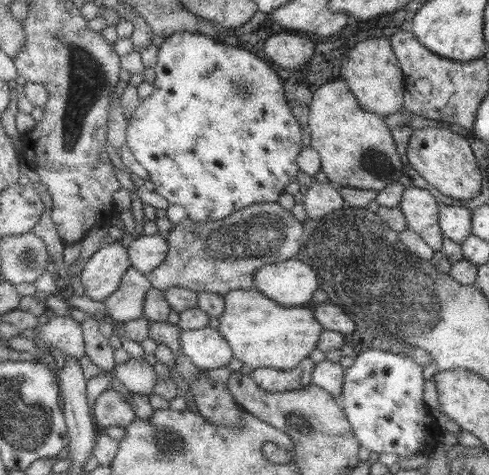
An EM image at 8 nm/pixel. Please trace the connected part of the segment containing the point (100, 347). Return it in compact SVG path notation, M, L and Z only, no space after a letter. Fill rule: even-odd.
M91 315L80 323L83 329L83 339L85 340L85 355L95 363L100 369L113 370L116 366L113 359L114 350L109 346L109 340L99 331L100 322Z

